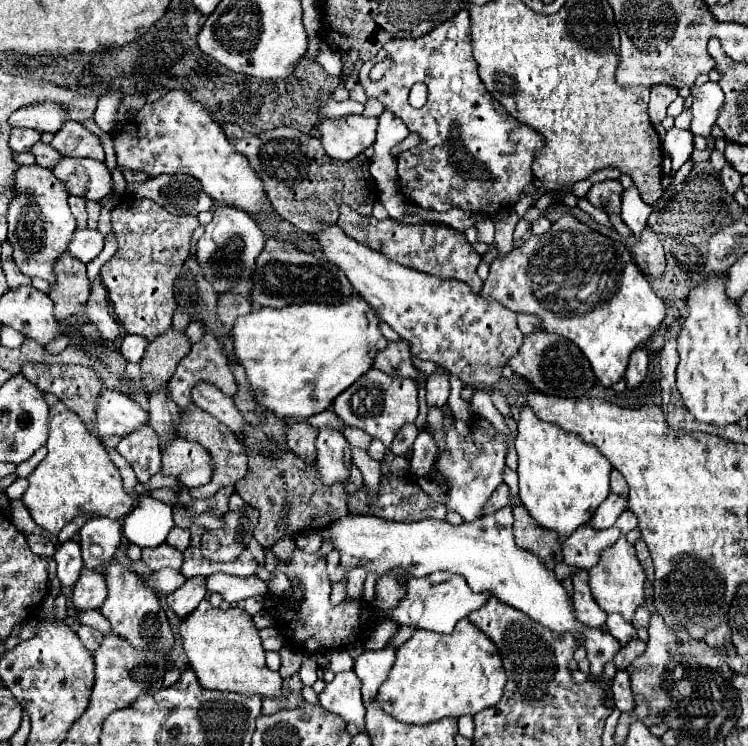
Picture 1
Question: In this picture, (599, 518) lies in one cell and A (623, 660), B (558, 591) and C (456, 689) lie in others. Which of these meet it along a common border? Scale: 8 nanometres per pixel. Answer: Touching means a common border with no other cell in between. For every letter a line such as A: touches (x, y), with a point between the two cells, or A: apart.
A: apart
B: apart
C: apart

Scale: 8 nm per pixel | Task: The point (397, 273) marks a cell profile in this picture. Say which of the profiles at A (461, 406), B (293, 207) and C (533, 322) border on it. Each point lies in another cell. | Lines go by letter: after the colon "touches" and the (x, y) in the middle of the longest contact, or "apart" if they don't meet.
A: touches (457, 378)
B: touches (324, 228)
C: touches (518, 326)

